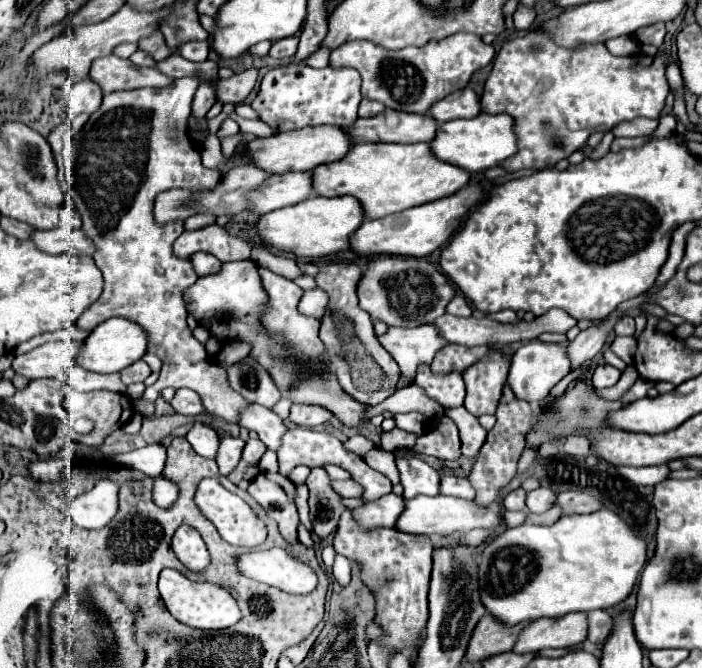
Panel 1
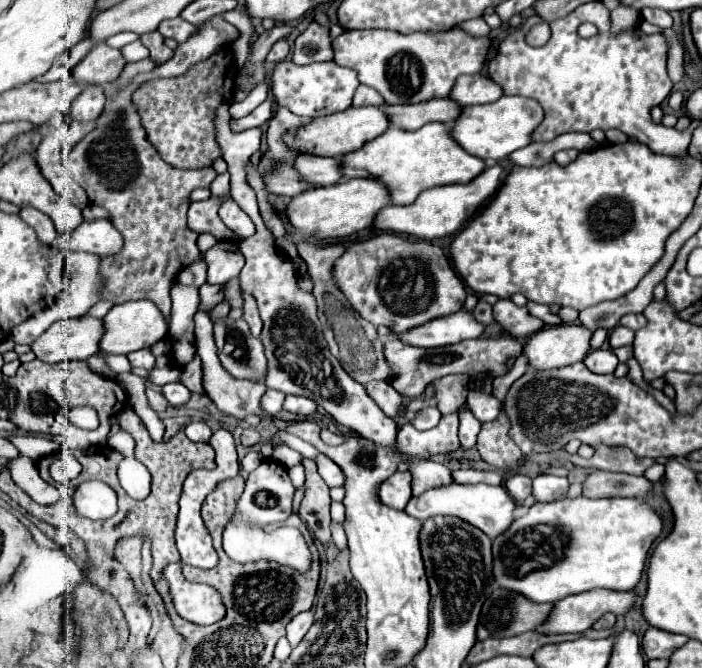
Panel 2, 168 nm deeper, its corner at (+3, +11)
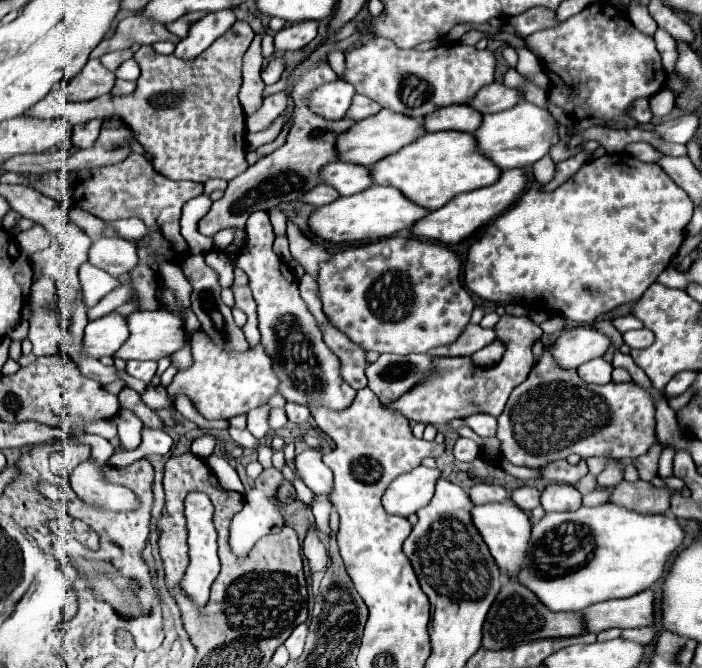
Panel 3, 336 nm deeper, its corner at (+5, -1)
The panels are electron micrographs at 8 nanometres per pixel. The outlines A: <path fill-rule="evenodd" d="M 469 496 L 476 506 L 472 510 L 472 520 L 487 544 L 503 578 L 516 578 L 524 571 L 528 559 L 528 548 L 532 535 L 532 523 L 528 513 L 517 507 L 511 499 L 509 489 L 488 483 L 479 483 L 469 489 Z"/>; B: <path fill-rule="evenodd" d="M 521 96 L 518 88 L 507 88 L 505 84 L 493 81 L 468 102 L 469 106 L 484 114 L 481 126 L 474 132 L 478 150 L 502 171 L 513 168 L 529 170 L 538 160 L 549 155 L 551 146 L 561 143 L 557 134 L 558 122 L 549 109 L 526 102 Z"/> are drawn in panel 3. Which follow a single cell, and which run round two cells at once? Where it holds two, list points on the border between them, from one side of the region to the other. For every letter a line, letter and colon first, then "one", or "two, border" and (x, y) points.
A: two, border (511, 501), (493, 502), (476, 505)
B: two, border (521, 99), (507, 109), (484, 114)

